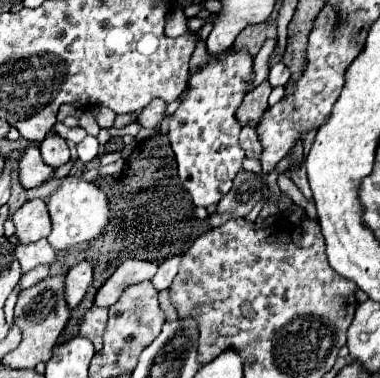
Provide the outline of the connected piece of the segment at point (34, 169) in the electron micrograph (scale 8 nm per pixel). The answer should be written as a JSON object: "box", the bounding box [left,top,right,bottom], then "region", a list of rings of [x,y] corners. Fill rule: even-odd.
{"box":[19,145,53,189],"region":[[[29,145],[19,161],[19,177],[21,177],[21,185],[25,189],[33,189],[39,187],[43,183],[47,183],[53,175],[53,167],[45,165],[45,161],[41,159],[41,151],[39,145]]]}

